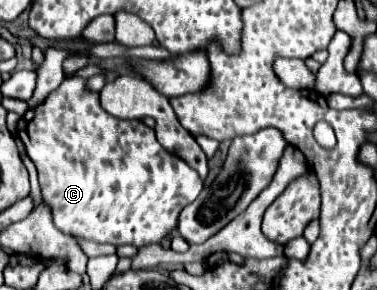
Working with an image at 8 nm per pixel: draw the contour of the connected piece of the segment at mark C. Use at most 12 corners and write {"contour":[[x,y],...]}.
{"contour":[[72,76],[18,122],[58,230],[162,242],[202,178]]}

